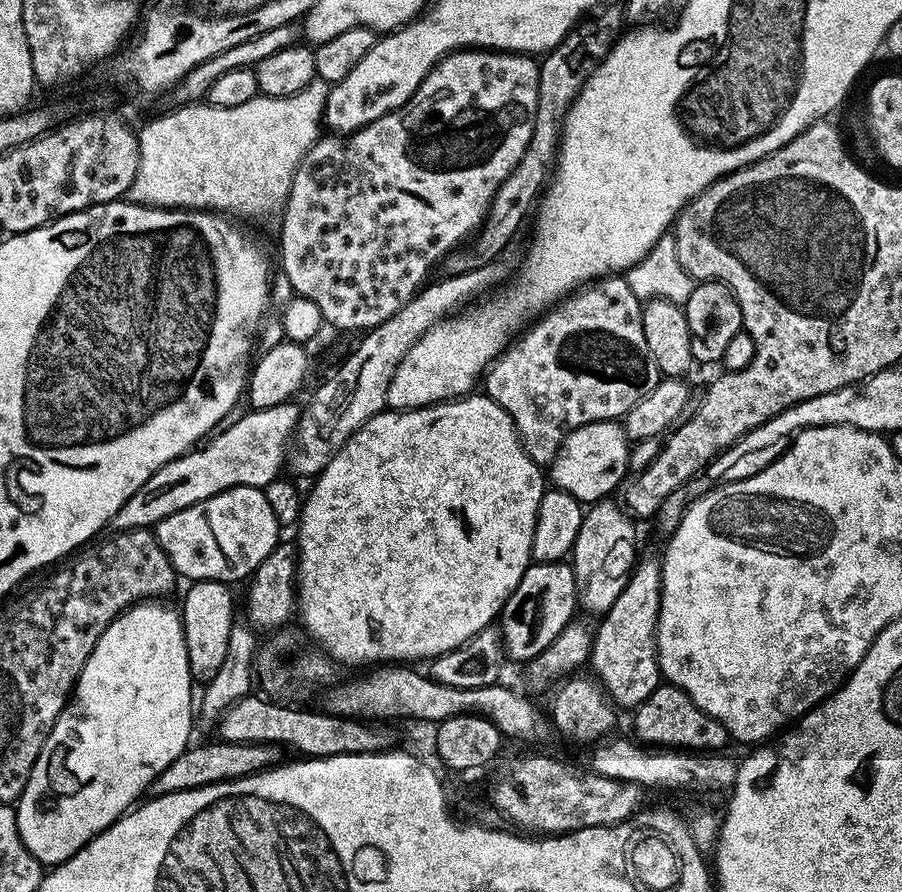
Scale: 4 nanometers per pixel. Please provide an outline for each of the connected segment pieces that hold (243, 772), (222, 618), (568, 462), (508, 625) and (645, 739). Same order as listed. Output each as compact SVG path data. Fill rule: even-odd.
M220 740L215 743L193 743L185 748L182 754L178 754L178 758L174 758L174 762L170 762L170 766L166 766L166 770L162 770L162 774L158 774L152 780L151 795L165 796L171 792L185 792L207 784L220 784L224 780L236 780L239 776L252 776L256 772L263 772L266 768L279 765L285 759L285 749L279 744L233 740Z
M198 580L187 585L184 608L179 609L184 622L186 638L186 658L190 674L197 685L209 684L218 674L222 661L226 659L226 646L230 643L230 630L234 623L232 617L232 592L223 580Z
M599 420L593 424L587 424L581 428L575 428L570 435L560 443L558 454L554 457L550 465L550 480L552 480L559 491L570 494L575 500L579 500L581 505L591 506L598 500L602 500L613 495L612 491L616 487L619 489L625 483L624 475L629 475L628 454L630 451L630 441L625 434L623 427L615 420Z
M532 562L522 574L522 582L504 603L504 611L498 617L498 631L504 651L521 662L527 662L542 654L574 619L577 611L575 576L568 562Z
M667 682L661 683L660 687L652 691L650 698L636 705L634 715L632 728L636 731L635 739L648 746L671 746L676 750L707 752L723 749L723 744L730 740L720 720L703 712L690 698L690 694Z

